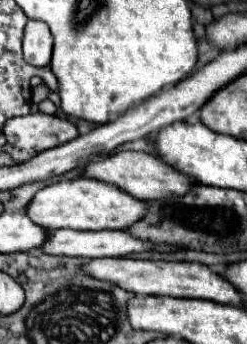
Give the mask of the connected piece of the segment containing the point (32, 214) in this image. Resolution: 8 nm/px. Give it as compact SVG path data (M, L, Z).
M87 177L71 179L71 181L59 181L53 183L33 197L33 201L27 205L27 215L33 223L41 225L43 229L83 229L83 231L97 231L97 229L125 229L131 221L137 221L143 217L143 201L131 197L129 193L95 181Z

